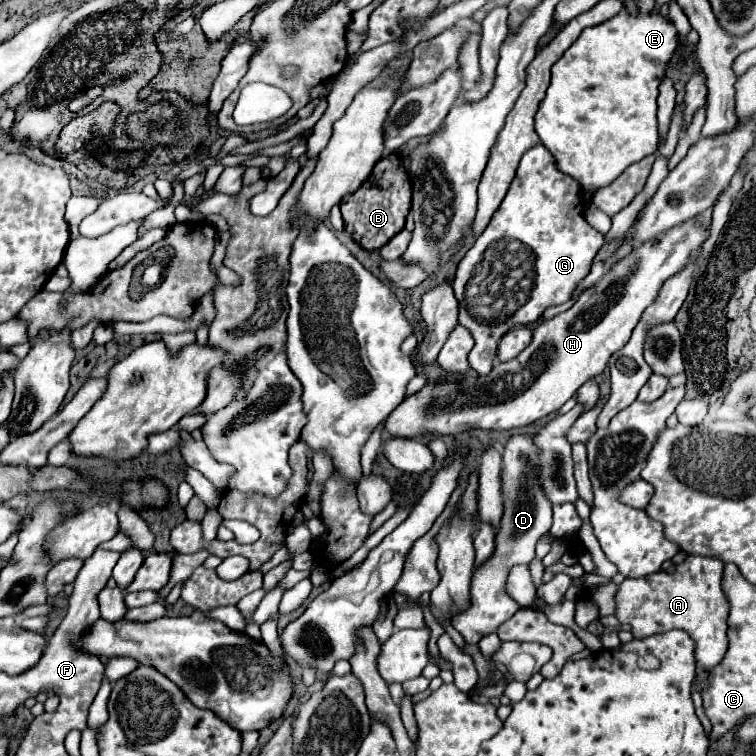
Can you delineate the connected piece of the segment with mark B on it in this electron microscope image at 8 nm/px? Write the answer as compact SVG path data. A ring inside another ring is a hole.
M389 154L381 158L371 176L363 182L355 196L347 196L341 204L345 230L367 250L377 250L387 244L405 226L405 218L411 208L411 178L403 168L403 158L399 154Z

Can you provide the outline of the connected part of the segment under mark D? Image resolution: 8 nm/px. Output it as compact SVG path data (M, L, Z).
M513 434L505 444L501 470L503 516L495 534L495 552L489 560L475 566L471 578L469 608L451 616L453 628L463 634L467 644L477 644L485 634L497 632L499 624L509 620L521 608L505 590L509 570L517 564L529 564L535 558L537 540L551 528L551 502L539 482L539 454L541 452L535 446L535 434Z

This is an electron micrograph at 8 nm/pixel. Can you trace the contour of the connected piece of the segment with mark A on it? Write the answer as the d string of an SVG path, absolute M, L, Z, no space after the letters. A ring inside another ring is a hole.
M687 556L683 564L675 566L675 572L655 572L643 578L625 578L615 592L615 618L621 624L631 626L635 638L647 638L673 628L685 630L695 642L697 678L695 690L707 688L709 672L723 660L727 652L727 612L729 604L721 588L723 562L715 558Z

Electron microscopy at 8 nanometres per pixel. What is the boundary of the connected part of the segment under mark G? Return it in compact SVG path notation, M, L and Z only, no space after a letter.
M537 144L527 150L521 158L517 176L505 200L501 202L483 236L479 236L475 246L459 262L453 282L455 298L459 300L459 322L469 328L475 338L475 346L469 354L469 364L479 376L487 374L493 368L497 344L505 332L509 332L513 326L535 322L535 316L539 320L543 310L549 306L567 302L577 284L589 274L593 258L605 240L603 234L587 224L583 210L585 204L579 184L555 168L555 160L551 160L547 148L543 144Z

